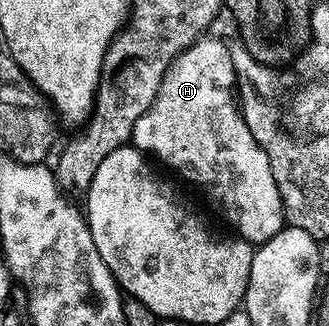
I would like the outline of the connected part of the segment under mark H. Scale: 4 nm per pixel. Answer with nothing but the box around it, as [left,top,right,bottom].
[133,34,284,246]

